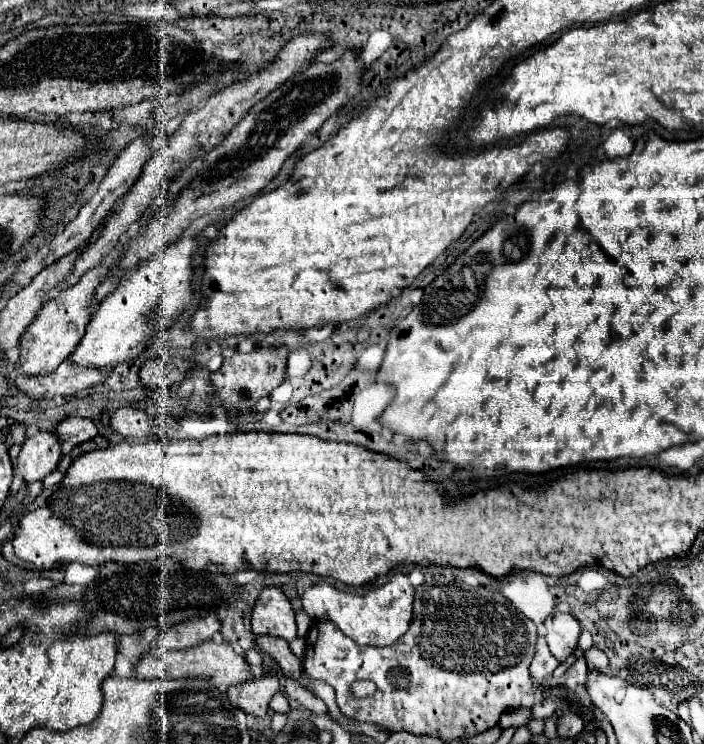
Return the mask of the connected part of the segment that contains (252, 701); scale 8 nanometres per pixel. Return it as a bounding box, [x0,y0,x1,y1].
[228,672,280,718]

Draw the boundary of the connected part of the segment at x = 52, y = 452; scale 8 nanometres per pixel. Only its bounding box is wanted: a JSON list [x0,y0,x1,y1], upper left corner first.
[16,430,62,484]

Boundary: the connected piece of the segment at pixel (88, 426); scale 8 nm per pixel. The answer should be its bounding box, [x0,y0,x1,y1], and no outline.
[56,416,98,446]

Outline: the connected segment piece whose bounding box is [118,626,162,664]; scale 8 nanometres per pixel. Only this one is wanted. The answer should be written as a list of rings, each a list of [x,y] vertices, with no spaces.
[[[152,626],[152,628],[146,628],[142,632],[136,632],[136,634],[126,634],[126,636],[120,636],[120,642],[118,642],[118,652],[128,656],[132,660],[132,664],[138,662],[138,656],[150,648],[152,640],[160,634],[162,626]]]

